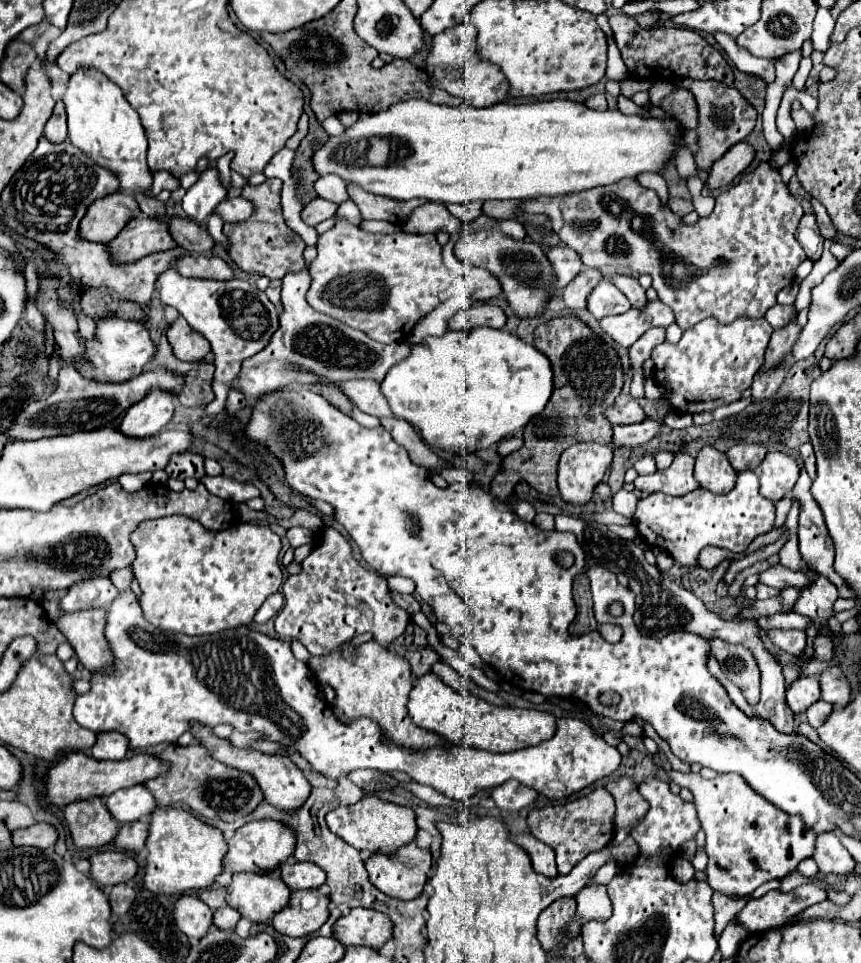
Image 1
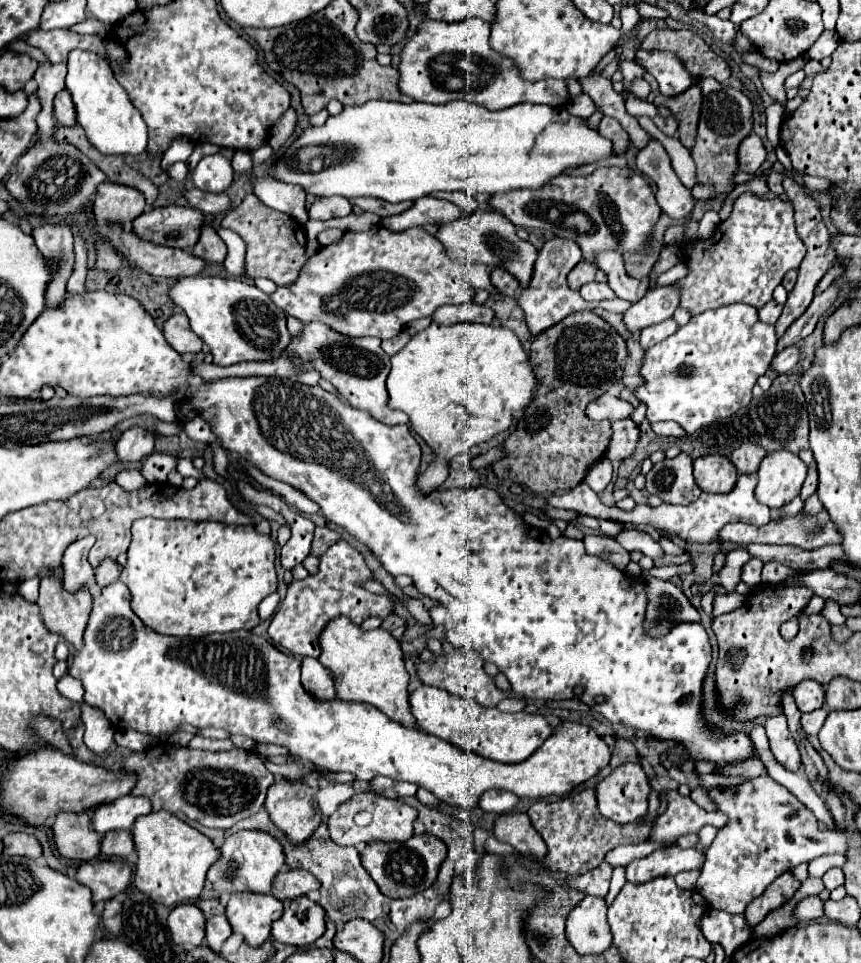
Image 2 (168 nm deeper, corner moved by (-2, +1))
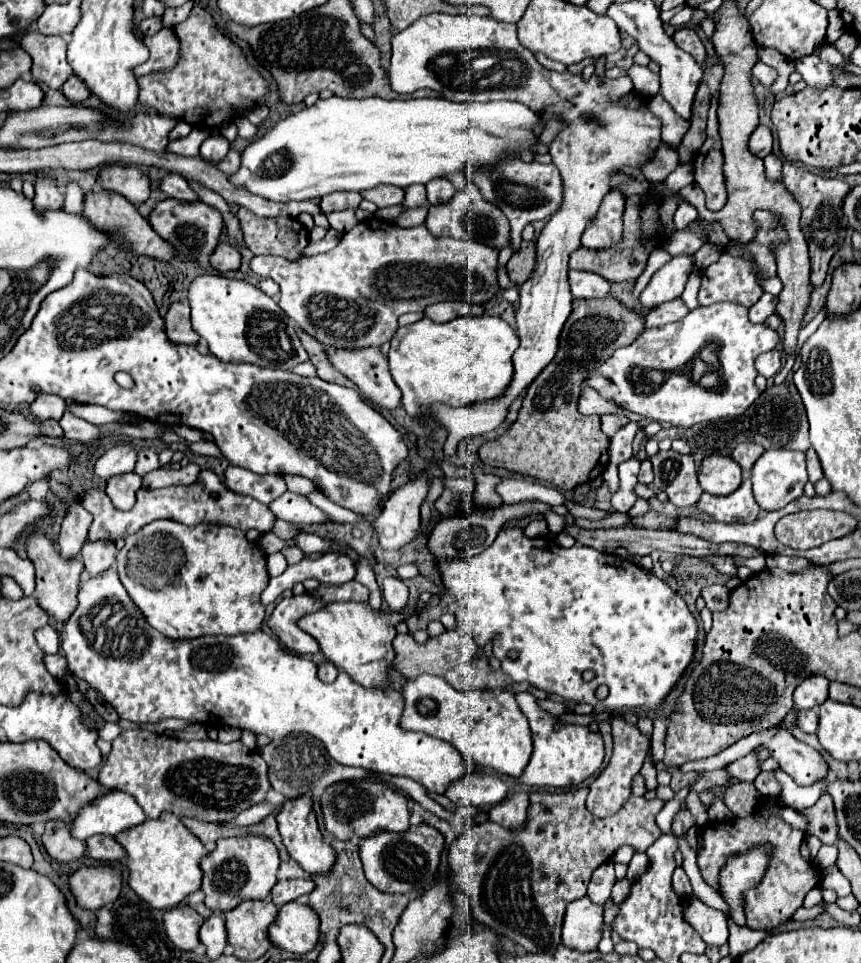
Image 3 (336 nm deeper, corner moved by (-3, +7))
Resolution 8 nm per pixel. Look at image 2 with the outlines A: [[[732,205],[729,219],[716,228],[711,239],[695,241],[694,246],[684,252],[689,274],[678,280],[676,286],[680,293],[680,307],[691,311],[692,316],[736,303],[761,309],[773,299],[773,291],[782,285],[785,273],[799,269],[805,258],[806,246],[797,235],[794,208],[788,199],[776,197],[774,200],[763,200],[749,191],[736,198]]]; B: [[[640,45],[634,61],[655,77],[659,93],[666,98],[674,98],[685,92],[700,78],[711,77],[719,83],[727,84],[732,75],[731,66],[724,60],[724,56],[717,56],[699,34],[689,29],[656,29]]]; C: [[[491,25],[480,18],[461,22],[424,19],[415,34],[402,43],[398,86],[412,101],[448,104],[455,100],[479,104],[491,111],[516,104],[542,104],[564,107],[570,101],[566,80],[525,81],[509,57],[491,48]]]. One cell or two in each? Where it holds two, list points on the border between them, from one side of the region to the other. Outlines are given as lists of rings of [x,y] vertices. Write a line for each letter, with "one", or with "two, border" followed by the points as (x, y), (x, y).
A: one
B: two, border (640, 49), (661, 49), (674, 52), (696, 80)
C: one

